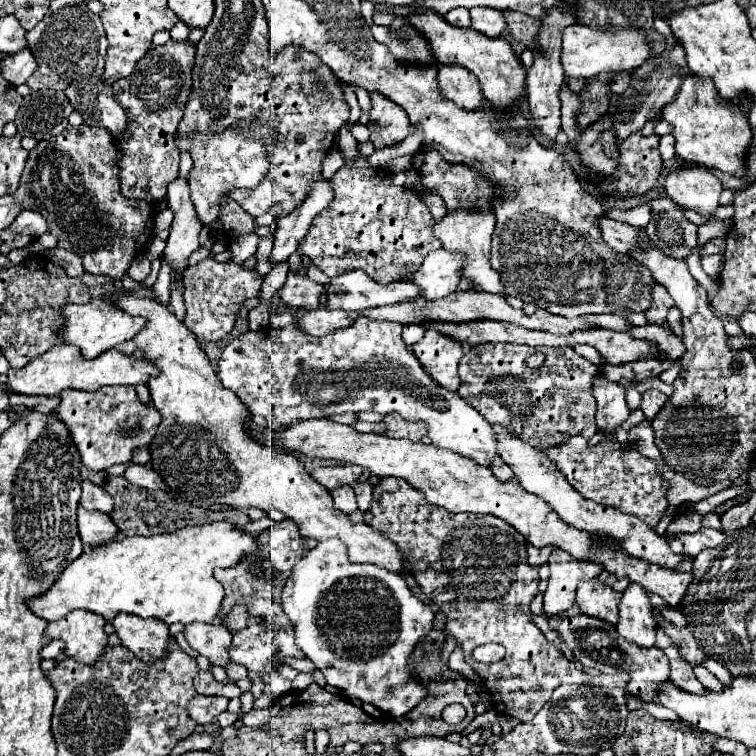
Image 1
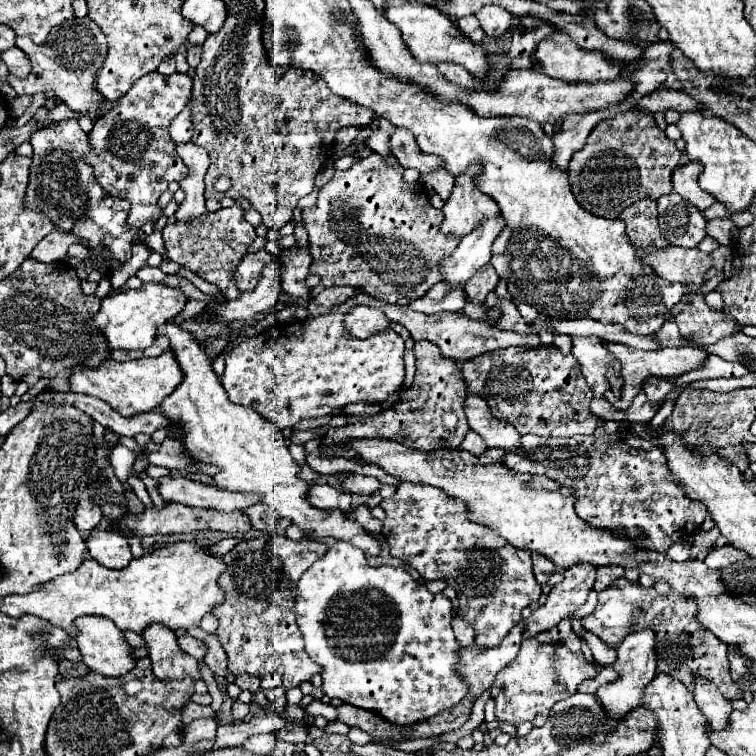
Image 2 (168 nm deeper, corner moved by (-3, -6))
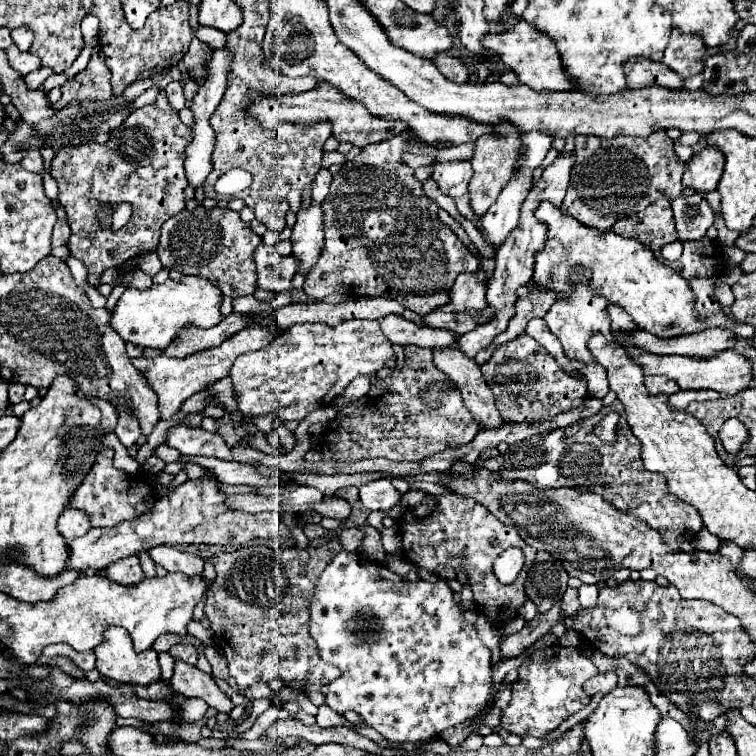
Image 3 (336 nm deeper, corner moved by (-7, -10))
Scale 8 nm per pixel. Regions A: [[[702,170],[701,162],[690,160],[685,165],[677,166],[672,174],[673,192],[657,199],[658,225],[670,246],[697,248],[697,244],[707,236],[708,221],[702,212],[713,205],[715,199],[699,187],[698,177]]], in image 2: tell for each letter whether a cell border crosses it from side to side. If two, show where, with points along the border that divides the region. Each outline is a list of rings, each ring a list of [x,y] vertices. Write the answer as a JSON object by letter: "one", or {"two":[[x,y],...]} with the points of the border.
{"A":{"two":[[673,192],[678,192],[691,205],[696,206],[702,211]]}}

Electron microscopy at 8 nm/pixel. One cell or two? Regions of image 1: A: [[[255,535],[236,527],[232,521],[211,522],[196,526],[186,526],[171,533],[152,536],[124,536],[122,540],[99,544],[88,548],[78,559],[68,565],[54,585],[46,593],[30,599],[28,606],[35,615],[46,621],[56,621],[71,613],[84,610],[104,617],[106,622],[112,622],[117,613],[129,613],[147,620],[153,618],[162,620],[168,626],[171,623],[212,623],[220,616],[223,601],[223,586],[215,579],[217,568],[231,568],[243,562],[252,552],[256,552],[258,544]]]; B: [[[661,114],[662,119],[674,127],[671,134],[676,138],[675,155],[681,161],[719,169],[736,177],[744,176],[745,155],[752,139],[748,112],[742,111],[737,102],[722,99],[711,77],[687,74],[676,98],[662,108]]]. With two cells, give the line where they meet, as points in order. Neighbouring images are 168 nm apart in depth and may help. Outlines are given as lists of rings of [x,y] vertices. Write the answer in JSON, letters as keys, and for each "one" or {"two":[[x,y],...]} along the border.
{"A":"one","B":"one"}

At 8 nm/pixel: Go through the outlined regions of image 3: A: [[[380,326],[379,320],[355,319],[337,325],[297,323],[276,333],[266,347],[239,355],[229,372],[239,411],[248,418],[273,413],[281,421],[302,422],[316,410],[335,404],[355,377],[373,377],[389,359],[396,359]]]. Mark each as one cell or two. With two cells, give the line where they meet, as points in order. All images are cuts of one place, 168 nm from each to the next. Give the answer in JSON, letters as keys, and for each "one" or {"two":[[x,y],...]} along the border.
{"A":"one"}

